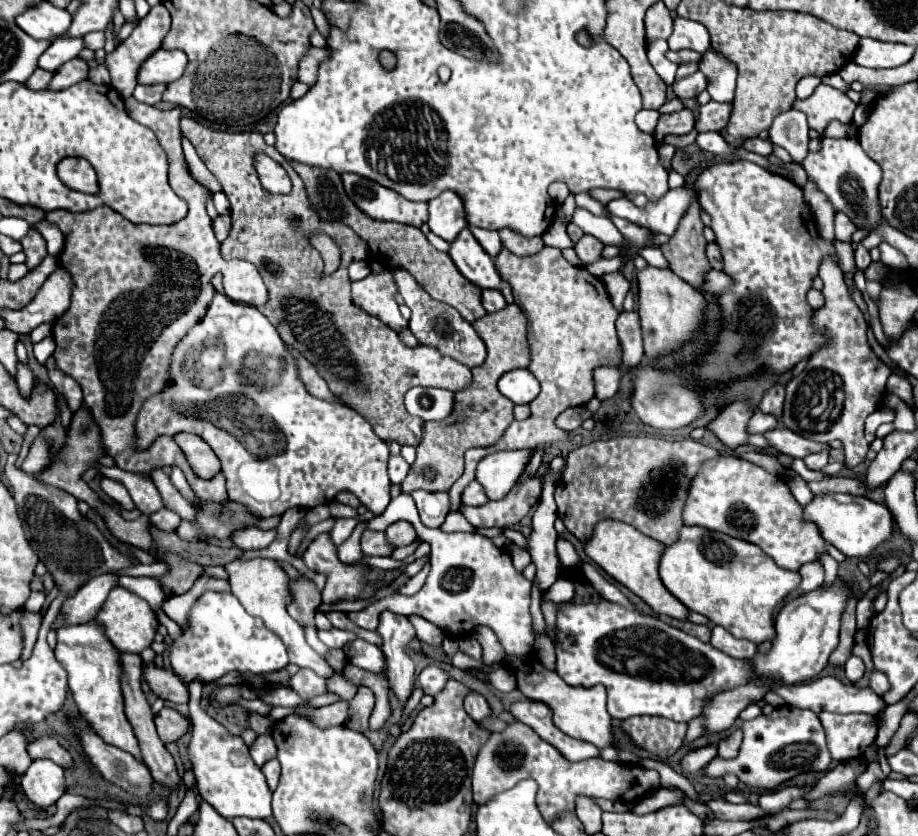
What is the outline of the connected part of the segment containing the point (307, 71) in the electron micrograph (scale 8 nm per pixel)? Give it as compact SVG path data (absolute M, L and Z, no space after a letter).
M310 46L308 52L302 56L300 66L298 66L298 82L314 86L316 84L316 76L318 76L318 64L326 56L328 56L326 48L314 48L314 46Z

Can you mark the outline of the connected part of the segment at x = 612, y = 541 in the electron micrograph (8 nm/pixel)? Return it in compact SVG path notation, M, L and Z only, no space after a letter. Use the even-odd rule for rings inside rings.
M600 520L594 526L594 532L590 540L584 542L584 552L588 558L592 558L604 572L608 572L614 580L624 584L628 590L632 590L636 596L640 596L656 614L666 614L678 620L686 620L688 608L682 608L666 588L662 588L662 580L658 580L658 556L664 544L650 540L636 528L618 522L618 520Z

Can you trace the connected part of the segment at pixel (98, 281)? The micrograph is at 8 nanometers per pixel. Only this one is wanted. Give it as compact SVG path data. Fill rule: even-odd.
M134 96L124 98L126 112L130 118L140 122L142 126L154 130L158 136L162 148L170 156L170 182L178 196L182 196L188 202L188 216L182 222L176 222L172 226L148 226L148 224L130 224L124 216L114 212L110 206L98 206L90 212L76 212L70 214L66 210L54 210L44 216L46 222L56 224L60 232L64 234L64 248L60 252L60 266L72 276L72 302L70 308L52 324L52 336L56 340L54 360L56 368L64 374L72 376L84 394L84 404L92 414L92 420L98 424L102 434L102 446L106 456L112 456L116 466L124 472L134 472L142 476L150 476L154 468L164 466L178 466L194 494L204 502L226 502L226 480L220 474L216 474L212 480L198 478L192 468L188 466L182 450L170 436L158 438L146 452L134 450L134 420L138 416L140 404L160 392L168 382L168 366L170 366L170 354L174 350L174 344L178 338L182 338L202 316L206 314L206 308L210 300L214 298L214 286L210 284L212 276L220 272L224 266L224 260L220 256L220 242L214 236L212 220L206 214L204 202L206 202L206 190L194 182L194 178L188 174L184 164L184 152L180 146L180 108L172 110L158 110L154 106L138 102Z

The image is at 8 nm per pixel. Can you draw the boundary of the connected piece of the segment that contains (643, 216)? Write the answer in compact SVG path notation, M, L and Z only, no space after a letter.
M682 186L666 192L656 202L648 202L644 208L634 206L628 198L612 200L607 208L614 216L626 218L636 226L646 228L652 234L672 236L674 228L678 226L678 220L682 218L682 212L686 212L688 202L690 202L690 190Z

